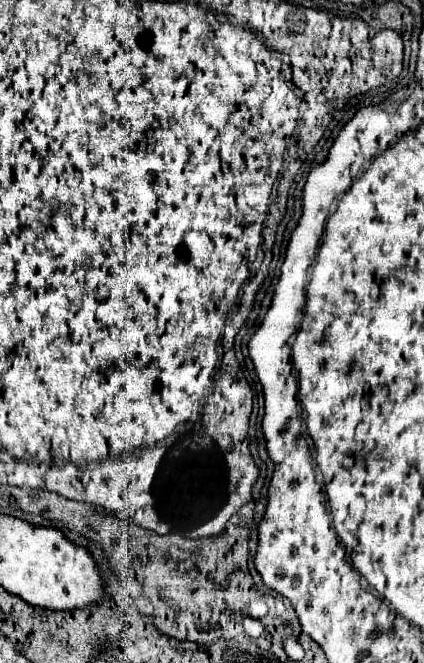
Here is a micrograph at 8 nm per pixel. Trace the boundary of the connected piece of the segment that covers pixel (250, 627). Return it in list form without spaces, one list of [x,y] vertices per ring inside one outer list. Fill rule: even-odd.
[[[245,618],[245,632],[251,636],[251,638],[259,638],[261,634],[263,634],[263,626],[261,626],[261,622],[259,620],[255,620],[255,618]]]

